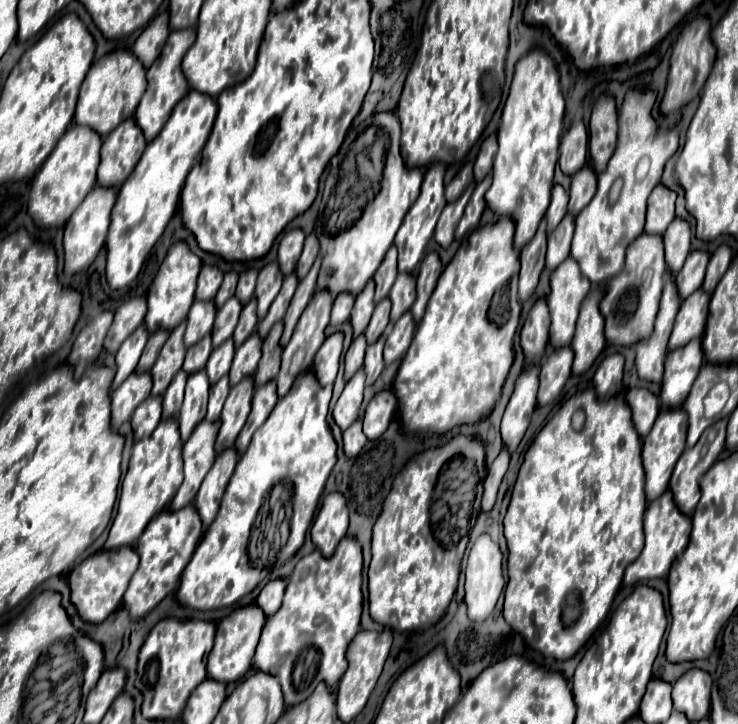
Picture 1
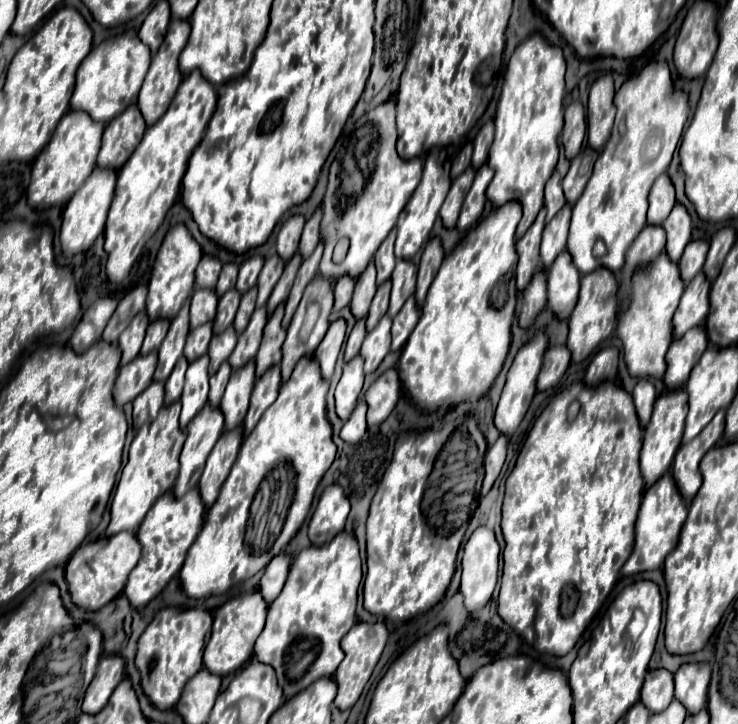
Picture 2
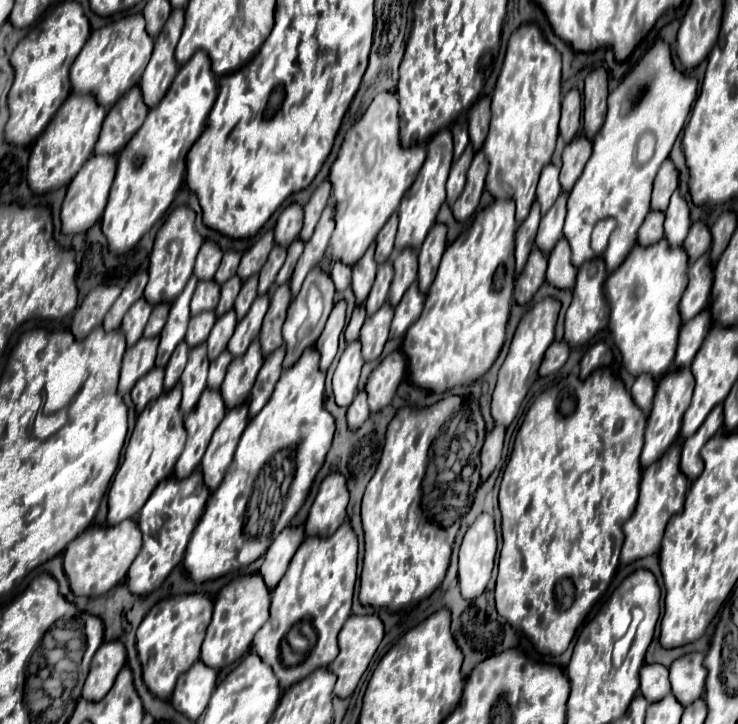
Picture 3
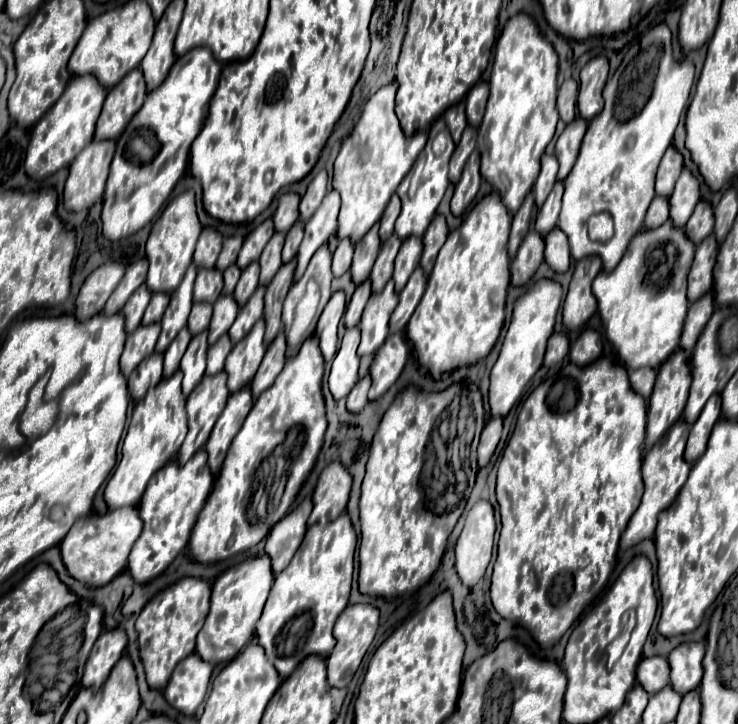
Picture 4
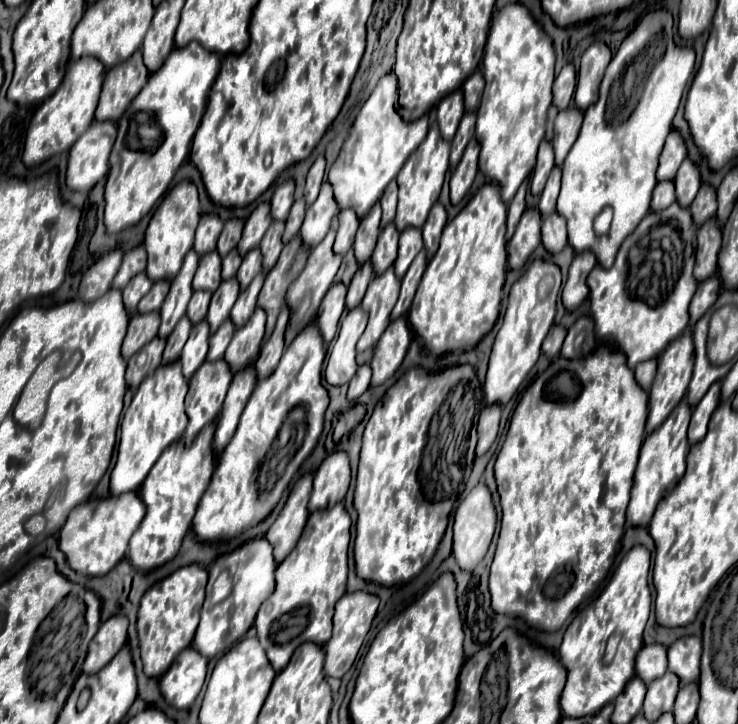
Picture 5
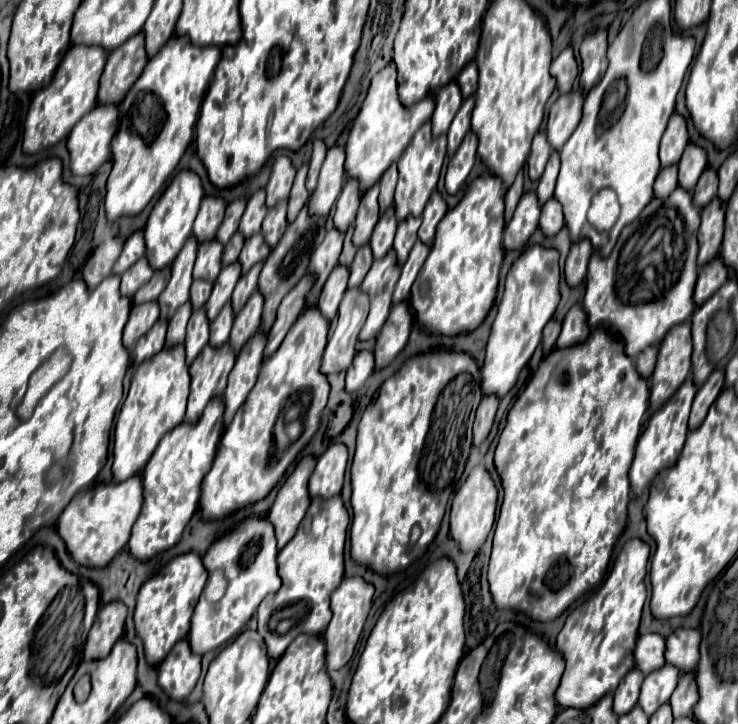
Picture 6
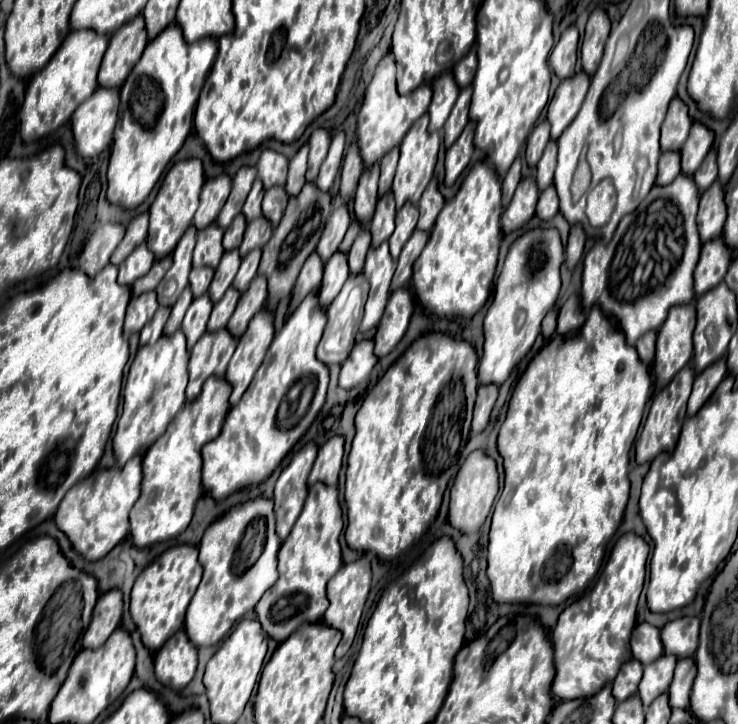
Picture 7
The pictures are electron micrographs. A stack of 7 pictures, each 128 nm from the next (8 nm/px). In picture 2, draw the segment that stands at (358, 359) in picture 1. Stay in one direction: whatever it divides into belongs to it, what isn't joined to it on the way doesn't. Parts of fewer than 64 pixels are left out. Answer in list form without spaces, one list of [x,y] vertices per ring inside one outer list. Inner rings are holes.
[[[358,320],[356,326],[352,328],[352,332],[348,336],[348,342],[346,342],[346,348],[344,348],[344,362],[350,362],[360,352],[360,346],[362,346],[364,336],[366,336],[364,320]]]

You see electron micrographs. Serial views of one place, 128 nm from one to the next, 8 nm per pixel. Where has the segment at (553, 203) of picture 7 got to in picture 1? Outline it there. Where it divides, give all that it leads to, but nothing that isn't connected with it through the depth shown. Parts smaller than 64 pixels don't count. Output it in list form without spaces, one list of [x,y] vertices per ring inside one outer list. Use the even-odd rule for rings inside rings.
[[[568,258],[556,272],[552,272],[550,278],[550,296],[548,296],[548,308],[550,308],[550,346],[552,348],[564,348],[570,346],[574,332],[576,332],[576,320],[580,314],[580,304],[588,296],[592,284],[590,280],[580,272],[578,264]]]

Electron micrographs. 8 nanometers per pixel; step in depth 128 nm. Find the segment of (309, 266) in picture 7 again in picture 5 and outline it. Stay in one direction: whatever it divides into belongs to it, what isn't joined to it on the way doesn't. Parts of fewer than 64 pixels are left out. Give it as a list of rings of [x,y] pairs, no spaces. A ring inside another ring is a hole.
[[[282,308],[280,316],[278,316],[278,322],[276,322],[276,328],[274,328],[274,334],[262,346],[262,352],[260,352],[260,356],[254,364],[258,380],[268,378],[276,370],[276,366],[278,366],[282,354],[284,354],[284,330],[286,330],[288,320],[290,320],[290,312],[288,312],[288,308]]]

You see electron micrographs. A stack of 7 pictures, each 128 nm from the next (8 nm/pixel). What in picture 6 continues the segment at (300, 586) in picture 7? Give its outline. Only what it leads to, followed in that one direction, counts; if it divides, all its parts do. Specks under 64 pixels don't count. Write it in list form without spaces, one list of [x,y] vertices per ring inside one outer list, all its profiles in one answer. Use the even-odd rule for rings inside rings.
[[[334,496],[330,500],[314,498],[302,524],[300,524],[300,528],[298,528],[298,532],[296,532],[296,536],[284,546],[284,550],[280,550],[280,554],[278,554],[278,576],[282,578],[282,588],[276,594],[266,596],[262,600],[262,604],[258,606],[258,614],[256,614],[258,634],[264,638],[270,658],[278,660],[286,652],[288,644],[298,634],[320,636],[328,628],[328,622],[332,618],[330,594],[340,586],[340,582],[344,578],[344,542],[346,542],[348,524],[350,524],[350,516],[348,516],[340,496]],[[302,600],[310,600],[310,612],[302,622],[298,622],[284,636],[268,630],[268,620],[276,610],[282,610],[282,608],[292,606],[292,604],[302,602]]]

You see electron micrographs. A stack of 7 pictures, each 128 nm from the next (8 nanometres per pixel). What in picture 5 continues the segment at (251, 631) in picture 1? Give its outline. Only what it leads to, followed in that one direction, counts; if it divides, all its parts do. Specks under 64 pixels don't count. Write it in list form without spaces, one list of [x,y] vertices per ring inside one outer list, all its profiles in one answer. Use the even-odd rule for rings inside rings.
[[[256,538],[254,542],[240,546],[232,554],[220,556],[210,566],[210,582],[214,582],[222,570],[228,570],[234,578],[232,592],[224,602],[202,608],[200,624],[198,624],[194,642],[192,642],[192,646],[206,658],[214,658],[214,656],[230,650],[250,630],[260,604],[274,592],[274,586],[276,586],[276,582],[274,582],[276,562],[272,556],[272,546],[266,538]]]

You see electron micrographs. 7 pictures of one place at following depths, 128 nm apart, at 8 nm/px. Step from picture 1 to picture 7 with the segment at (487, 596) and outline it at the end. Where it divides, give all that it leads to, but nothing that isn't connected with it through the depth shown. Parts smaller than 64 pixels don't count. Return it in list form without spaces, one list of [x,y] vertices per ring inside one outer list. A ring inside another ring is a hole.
[[[482,450],[472,452],[466,462],[462,464],[454,486],[450,490],[450,514],[448,514],[448,522],[452,524],[452,528],[460,530],[462,534],[474,534],[482,528],[482,524],[486,522],[494,498],[498,494],[498,470],[496,470],[496,462],[492,458],[488,458]]]

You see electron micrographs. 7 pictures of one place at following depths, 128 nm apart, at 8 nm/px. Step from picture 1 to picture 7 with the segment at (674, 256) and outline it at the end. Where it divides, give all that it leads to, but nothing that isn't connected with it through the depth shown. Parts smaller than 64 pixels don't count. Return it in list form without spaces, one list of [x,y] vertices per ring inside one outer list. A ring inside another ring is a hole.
[[[694,122],[692,130],[690,130],[690,136],[688,136],[688,140],[684,142],[684,146],[680,150],[682,174],[684,176],[694,176],[694,172],[704,162],[708,150],[712,148],[712,142],[714,142],[714,134],[706,126]]]

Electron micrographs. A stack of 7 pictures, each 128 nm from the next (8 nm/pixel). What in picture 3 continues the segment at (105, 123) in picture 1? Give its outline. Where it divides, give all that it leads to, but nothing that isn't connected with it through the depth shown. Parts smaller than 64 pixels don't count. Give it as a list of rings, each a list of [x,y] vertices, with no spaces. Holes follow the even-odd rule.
[[[132,14],[94,30],[88,44],[72,64],[70,82],[74,94],[90,94],[104,108],[112,108],[130,88],[138,86],[152,54],[152,38],[146,34],[142,14]]]

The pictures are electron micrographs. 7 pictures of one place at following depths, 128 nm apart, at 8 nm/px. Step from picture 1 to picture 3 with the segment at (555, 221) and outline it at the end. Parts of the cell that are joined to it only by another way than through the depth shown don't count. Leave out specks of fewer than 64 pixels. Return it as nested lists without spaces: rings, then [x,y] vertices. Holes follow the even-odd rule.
[[[548,164],[542,170],[540,182],[538,182],[538,202],[542,206],[542,214],[546,214],[552,208],[552,204],[556,202],[556,198],[562,192],[560,182],[558,182],[558,174],[560,174],[560,170],[554,164]]]

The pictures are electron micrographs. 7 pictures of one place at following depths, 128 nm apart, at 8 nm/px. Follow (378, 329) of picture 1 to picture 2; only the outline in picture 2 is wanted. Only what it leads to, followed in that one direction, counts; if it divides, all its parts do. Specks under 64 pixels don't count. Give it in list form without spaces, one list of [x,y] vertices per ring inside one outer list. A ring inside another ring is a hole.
[[[390,280],[384,282],[382,286],[378,286],[378,292],[372,300],[372,306],[370,306],[370,314],[366,318],[366,328],[368,332],[374,330],[374,326],[380,322],[380,318],[386,314],[388,310],[388,298],[390,298]]]

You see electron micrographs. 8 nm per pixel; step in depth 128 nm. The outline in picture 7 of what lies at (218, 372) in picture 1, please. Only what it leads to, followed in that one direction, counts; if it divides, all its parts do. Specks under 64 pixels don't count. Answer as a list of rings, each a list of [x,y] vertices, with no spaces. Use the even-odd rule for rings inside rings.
[[[238,250],[226,252],[226,254],[222,256],[222,260],[220,260],[220,264],[218,264],[218,268],[216,268],[214,280],[212,280],[212,284],[210,284],[210,290],[208,290],[208,296],[210,296],[210,300],[212,300],[214,304],[216,304],[216,302],[224,296],[224,292],[232,286],[232,280],[234,280],[234,276],[236,276],[238,268],[240,268],[240,262],[242,262],[242,258],[240,258]]]

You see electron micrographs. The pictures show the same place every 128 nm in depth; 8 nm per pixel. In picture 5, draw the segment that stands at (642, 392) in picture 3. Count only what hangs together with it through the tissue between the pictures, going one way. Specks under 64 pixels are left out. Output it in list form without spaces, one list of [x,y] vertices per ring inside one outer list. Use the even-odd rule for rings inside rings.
[[[646,360],[644,364],[638,364],[634,372],[636,372],[636,382],[648,392],[656,374],[656,360]]]

